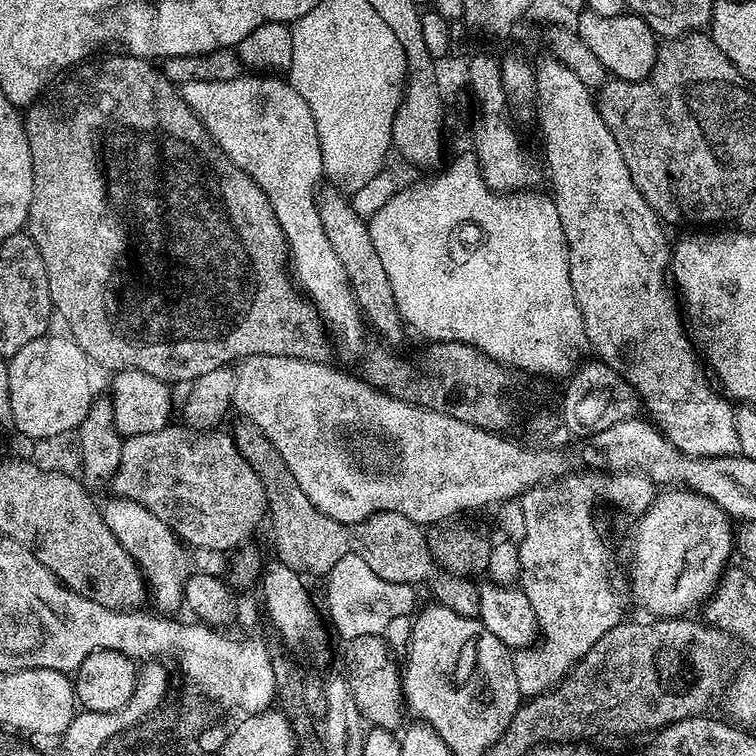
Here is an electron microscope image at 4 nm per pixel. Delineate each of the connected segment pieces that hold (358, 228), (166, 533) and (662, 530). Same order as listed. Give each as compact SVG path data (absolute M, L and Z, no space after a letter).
M324 186L317 191L316 209L318 218L322 218L322 230L326 230L326 239L329 240L334 255L338 257L338 262L342 262L342 270L346 270L348 275L348 284L352 287L352 293L356 299L357 305L362 309L362 316L365 321L368 320L384 336L396 340L400 336L402 321L400 311L394 302L394 288L390 282L390 274L386 274L386 266L382 266L382 258L378 258L378 249L370 238L368 229L368 220L360 217L360 212L351 204L349 197L341 192L339 188Z
M111 499L102 504L104 521L106 526L110 526L110 534L118 538L122 550L126 550L126 554L130 554L130 558L140 565L150 587L151 597L155 597L160 606L159 611L164 614L175 613L175 608L184 604L183 588L190 573L190 556L185 545L170 530L170 526L150 514L146 506L133 500Z
M679 486L664 490L653 500L641 520L635 521L636 545L632 548L632 596L656 618L680 618L691 608L699 609L715 593L732 552L734 556L733 521L727 512L701 492L689 492Z

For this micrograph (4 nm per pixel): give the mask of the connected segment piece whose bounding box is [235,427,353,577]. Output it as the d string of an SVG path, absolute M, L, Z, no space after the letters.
M253 427L248 432L245 438L237 437L235 441L239 452L254 467L263 489L266 490L266 518L268 527L270 526L275 559L302 576L326 576L335 562L353 550L351 525L336 522L334 518L322 514L303 493L302 486L295 481L294 474L290 473L286 462L283 462L282 456L265 438L264 433Z

